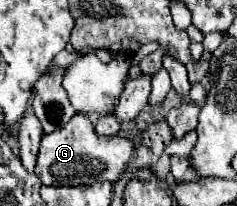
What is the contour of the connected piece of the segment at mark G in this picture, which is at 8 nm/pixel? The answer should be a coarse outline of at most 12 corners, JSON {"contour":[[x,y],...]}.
{"contour":[[86,114],[42,136],[42,184],[116,182],[136,144],[96,134]]}

